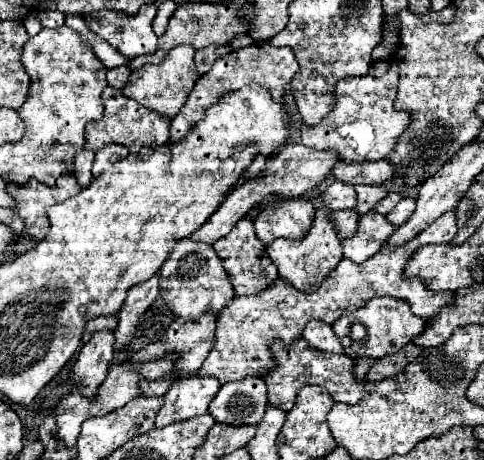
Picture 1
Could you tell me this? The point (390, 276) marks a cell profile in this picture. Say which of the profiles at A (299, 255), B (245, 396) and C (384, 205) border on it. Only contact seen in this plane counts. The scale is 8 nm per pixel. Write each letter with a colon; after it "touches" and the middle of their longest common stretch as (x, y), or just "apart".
A: touches (311, 288)
B: touches (241, 378)
C: apart

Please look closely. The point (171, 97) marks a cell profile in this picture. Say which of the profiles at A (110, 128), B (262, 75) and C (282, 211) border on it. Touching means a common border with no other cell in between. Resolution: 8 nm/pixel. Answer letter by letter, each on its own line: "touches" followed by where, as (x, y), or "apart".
A: touches (143, 105)
B: touches (187, 98)
C: apart

